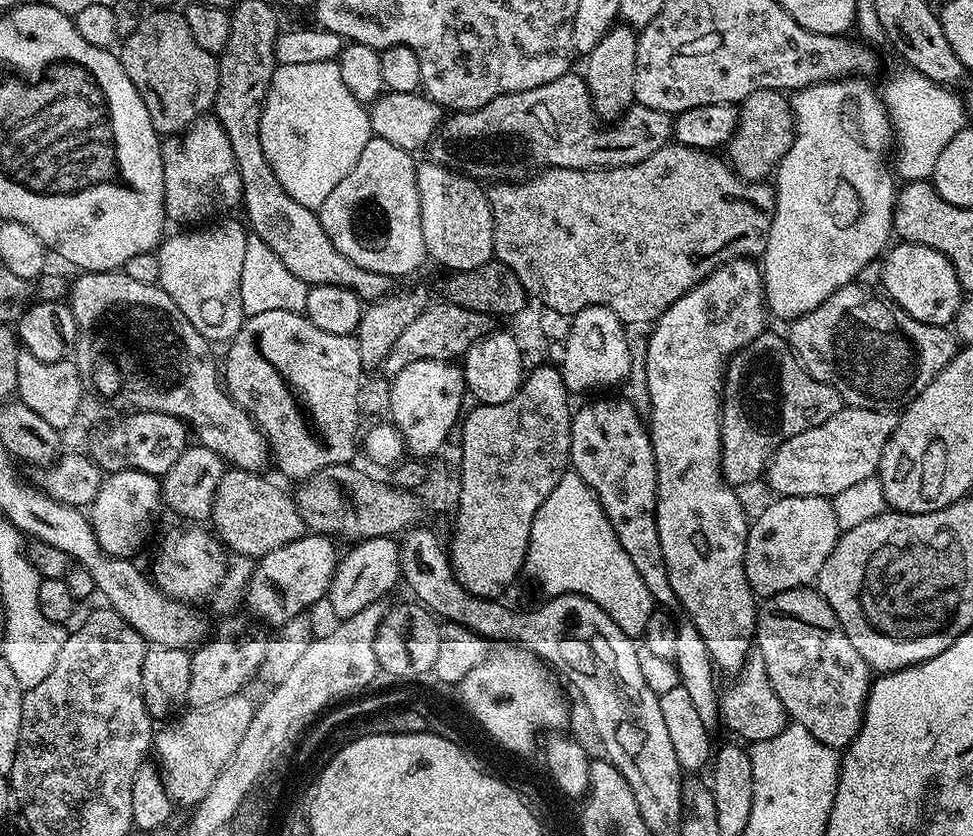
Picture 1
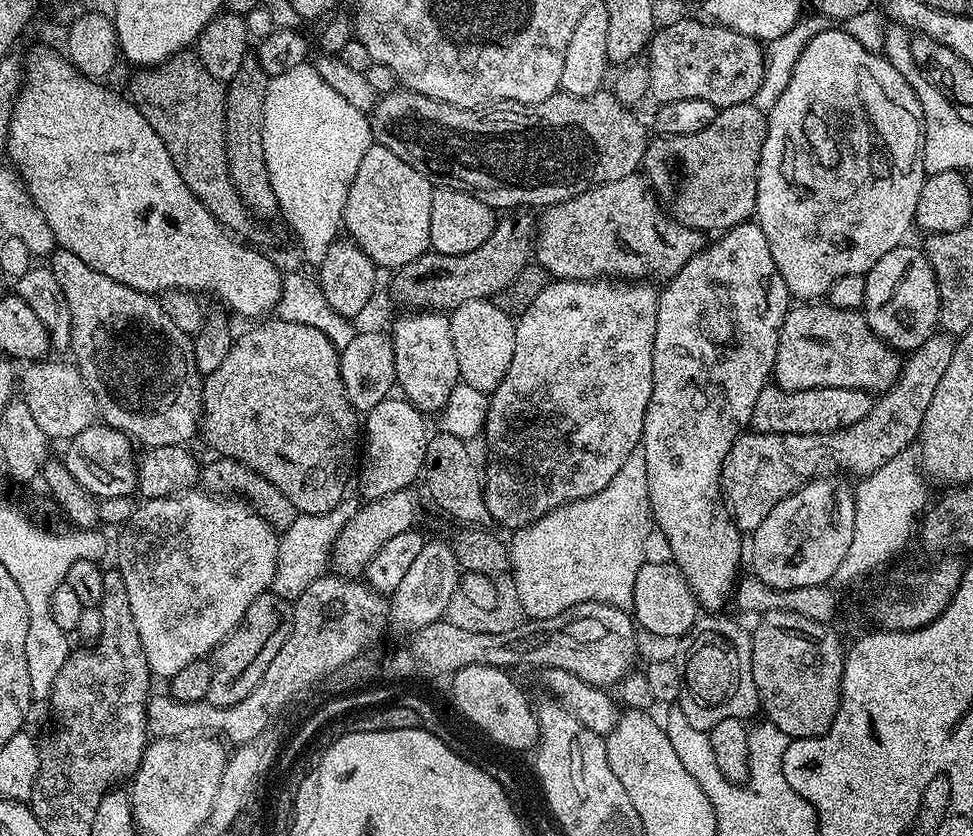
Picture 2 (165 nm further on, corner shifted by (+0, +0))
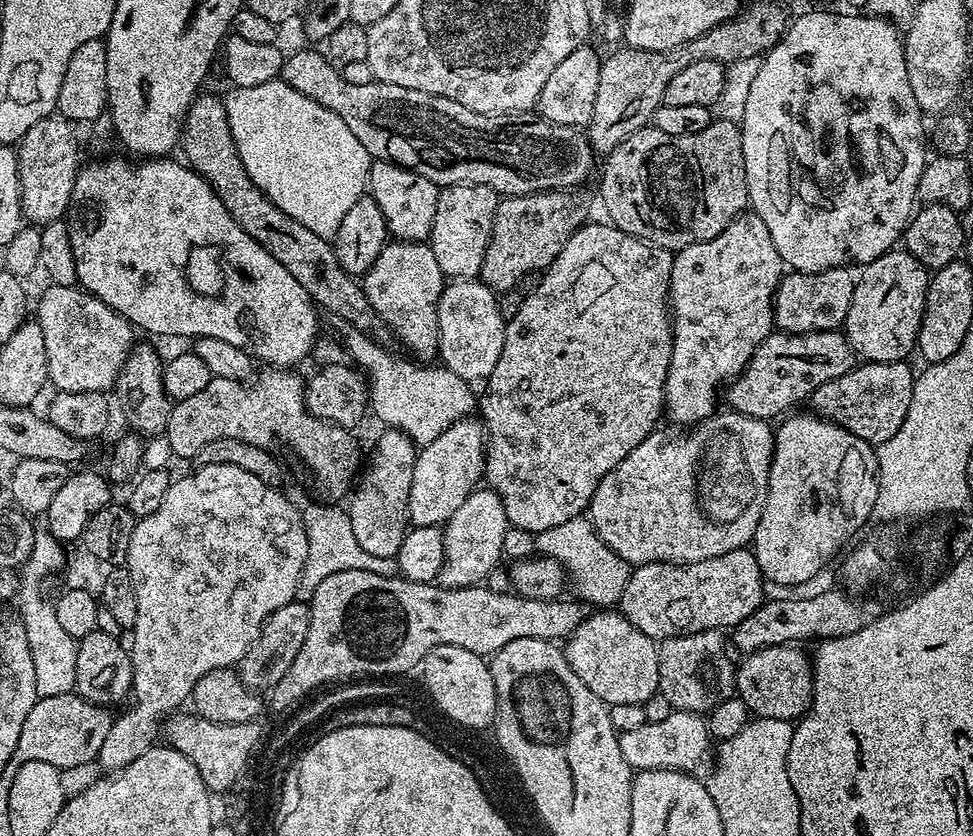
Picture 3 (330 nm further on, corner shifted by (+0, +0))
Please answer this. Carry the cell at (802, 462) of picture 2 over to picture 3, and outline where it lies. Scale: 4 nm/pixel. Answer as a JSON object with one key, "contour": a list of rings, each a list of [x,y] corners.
{"contour":[[[720,410],[687,431],[672,431],[676,432],[657,430],[638,442],[610,474],[600,479],[598,490],[594,490],[586,509],[586,516],[601,542],[631,566],[696,563],[730,550],[748,548],[758,518],[762,518],[762,506],[766,506],[772,451],[776,445],[774,428],[769,421]]]}

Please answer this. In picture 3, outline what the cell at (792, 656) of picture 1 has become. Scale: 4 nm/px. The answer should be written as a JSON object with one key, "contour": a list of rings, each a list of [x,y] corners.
{"contour":[[[795,643],[747,653],[736,668],[736,696],[756,718],[799,721],[812,704],[812,661]]]}

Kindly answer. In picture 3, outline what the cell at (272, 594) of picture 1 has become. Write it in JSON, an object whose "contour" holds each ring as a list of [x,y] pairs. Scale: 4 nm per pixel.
{"contour":[[[465,418],[454,422],[448,430],[442,430],[438,438],[417,451],[408,495],[409,525],[443,526],[450,514],[466,502],[468,495],[484,480],[485,443],[483,423],[476,418]]]}

